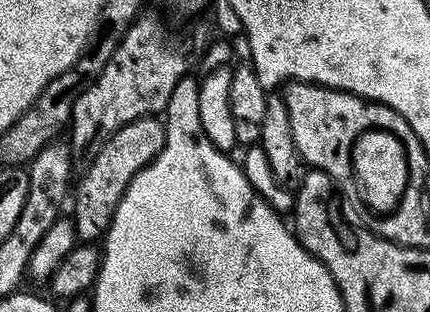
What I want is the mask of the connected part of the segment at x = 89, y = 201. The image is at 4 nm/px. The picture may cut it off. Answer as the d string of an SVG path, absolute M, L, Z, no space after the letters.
M156 116L134 120L130 124L126 124L126 128L118 128L118 132L104 145L102 152L98 152L94 164L86 167L83 171L84 179L81 180L80 187L77 188L76 186L74 190L74 198L76 194L74 221L76 223L77 239L100 240L107 234L108 226L112 223L114 212L118 208L118 204L122 200L122 196L126 192L130 180L134 180L136 173L143 166L148 166L152 162L152 159L162 152L162 148L164 147L164 128L165 123Z

